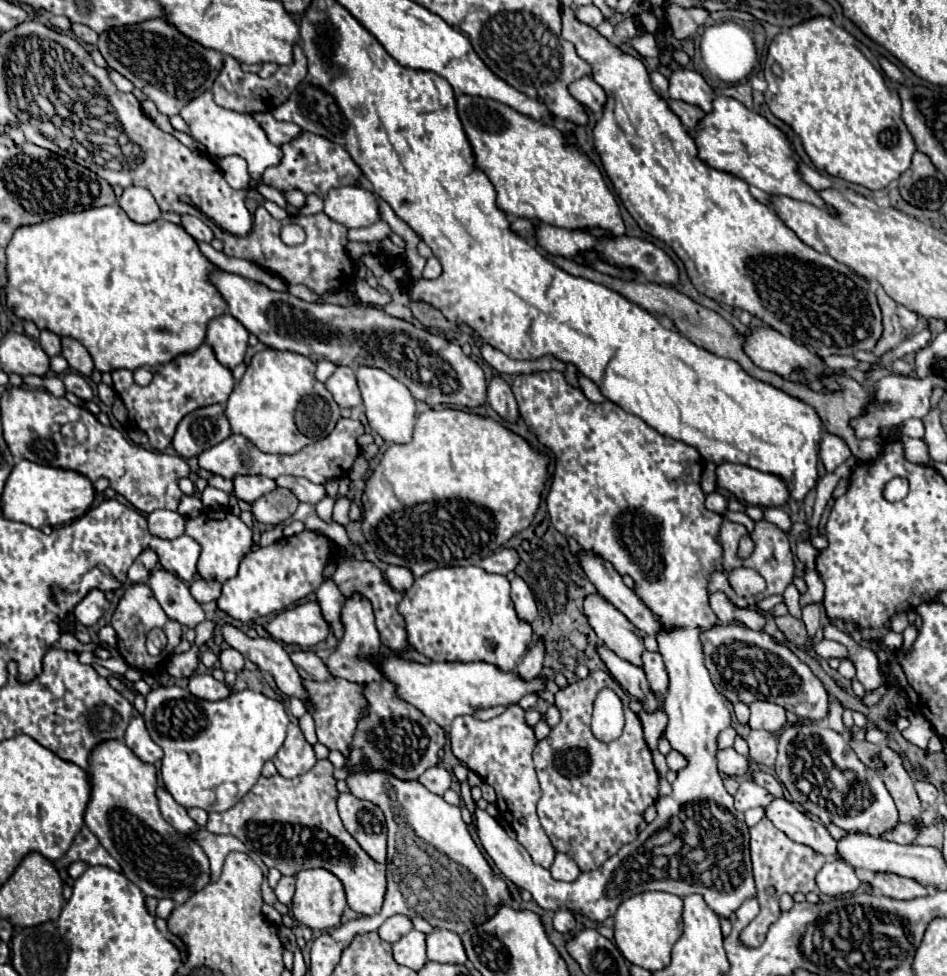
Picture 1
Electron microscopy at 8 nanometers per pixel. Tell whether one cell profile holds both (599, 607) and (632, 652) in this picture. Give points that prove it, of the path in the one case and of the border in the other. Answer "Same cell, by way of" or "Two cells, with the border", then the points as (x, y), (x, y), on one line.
Same cell, by way of (616, 632)

